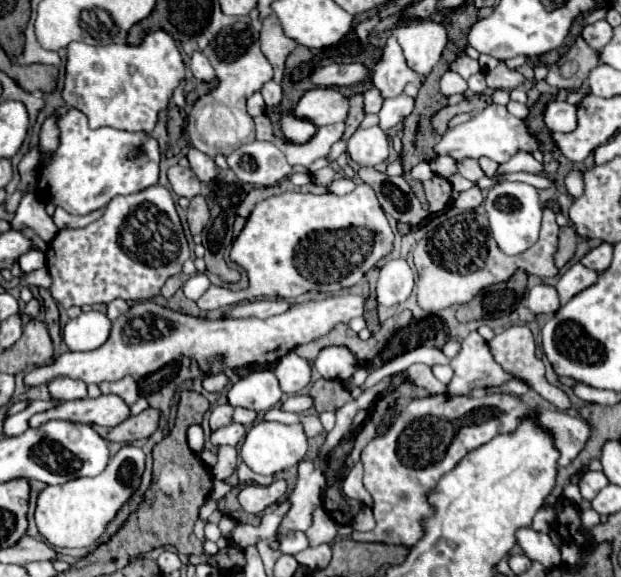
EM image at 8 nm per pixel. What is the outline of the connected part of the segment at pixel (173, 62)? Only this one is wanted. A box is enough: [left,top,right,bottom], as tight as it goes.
[63,30,185,134]

